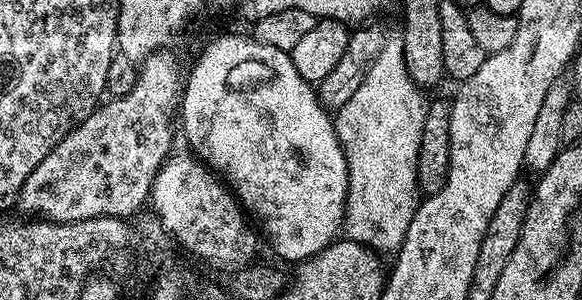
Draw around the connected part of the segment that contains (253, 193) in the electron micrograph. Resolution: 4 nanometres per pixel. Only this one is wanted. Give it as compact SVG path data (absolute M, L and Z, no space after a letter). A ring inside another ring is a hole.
M223 34L220 38L213 39L200 52L195 67L186 75L181 99L181 134L182 137L183 134L187 137L187 142L191 145L190 153L204 166L210 166L220 179L225 180L231 193L238 198L240 206L253 222L255 217L254 225L259 225L271 237L271 246L277 257L284 258L290 264L298 264L321 252L340 237L343 229L343 205L347 203L347 161L343 156L332 115L320 104L316 87L306 82L297 72L297 68L293 68L293 60L288 51L261 44L254 36L247 35L246 38L243 34Z

